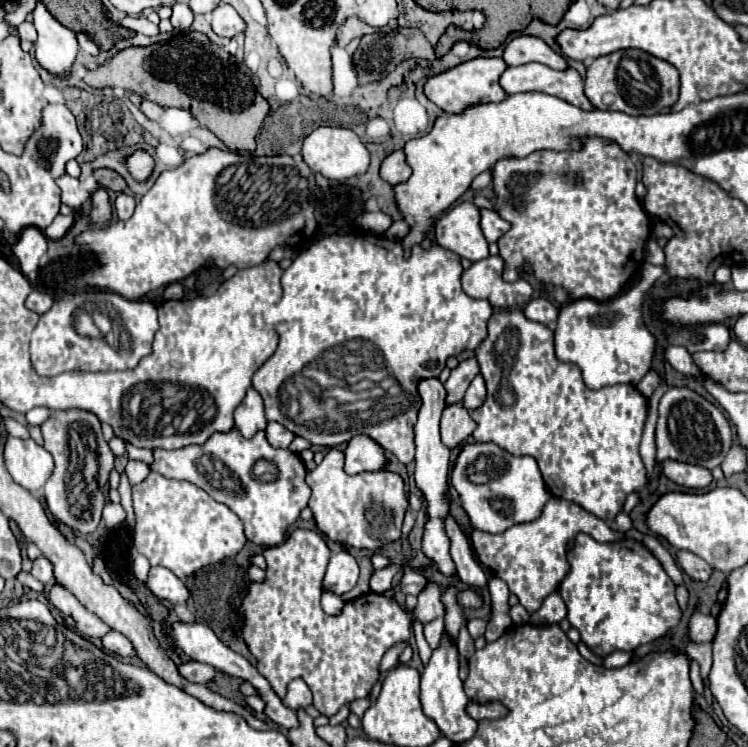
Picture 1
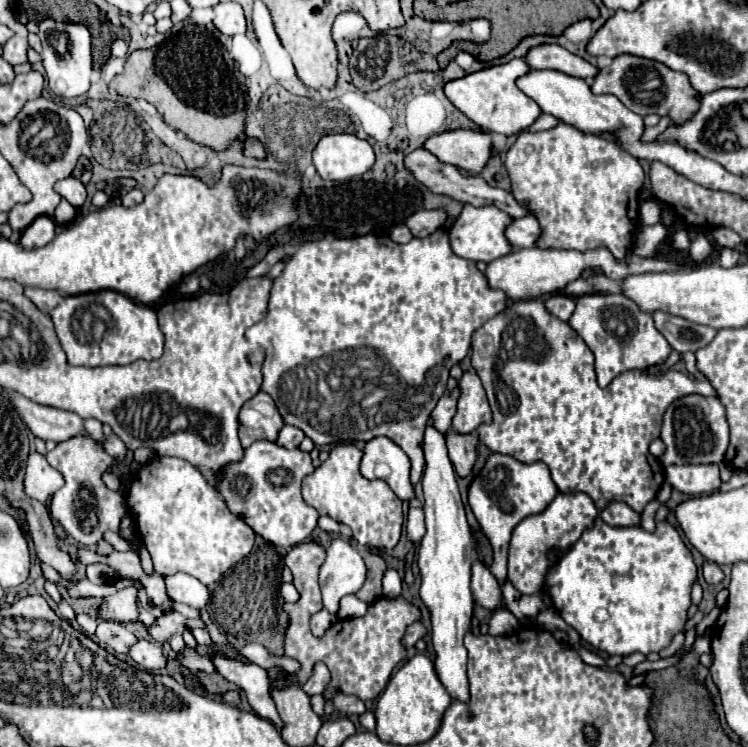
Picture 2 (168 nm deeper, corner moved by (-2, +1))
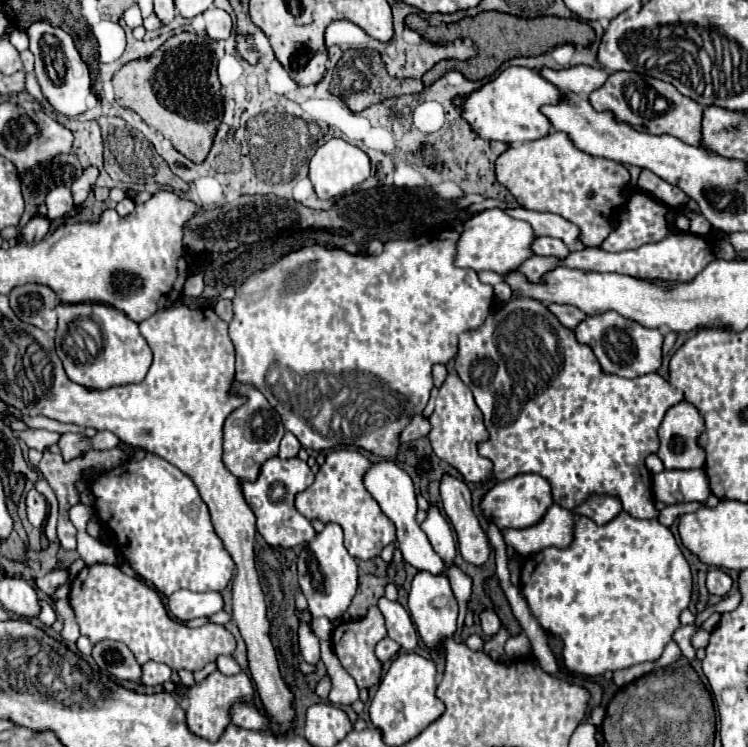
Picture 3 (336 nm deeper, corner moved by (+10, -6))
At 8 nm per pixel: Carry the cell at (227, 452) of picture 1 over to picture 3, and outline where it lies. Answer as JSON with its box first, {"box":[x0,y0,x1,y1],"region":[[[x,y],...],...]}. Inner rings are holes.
{"box":[242,459,316,547],"region":[[[268,459],[262,465],[262,471],[254,483],[242,483],[242,491],[246,497],[246,503],[254,511],[258,519],[258,533],[266,539],[266,543],[274,547],[296,547],[302,543],[308,543],[316,531],[312,529],[310,521],[300,515],[294,507],[294,499],[300,491],[308,489],[314,483],[314,473],[310,471],[308,463],[302,459]]]}

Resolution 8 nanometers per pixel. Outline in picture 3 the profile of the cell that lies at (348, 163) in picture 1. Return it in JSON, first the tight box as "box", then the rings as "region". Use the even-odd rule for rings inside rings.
{"box":[310,139,370,201],"region":[[[330,139],[322,147],[318,147],[314,157],[310,159],[310,181],[316,189],[316,195],[324,201],[340,199],[368,177],[370,177],[370,157],[356,145],[346,143],[344,139]]]}

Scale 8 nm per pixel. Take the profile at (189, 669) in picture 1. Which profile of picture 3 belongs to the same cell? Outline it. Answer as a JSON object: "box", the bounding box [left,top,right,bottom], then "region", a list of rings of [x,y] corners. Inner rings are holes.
{"box":[232,705,270,731],"region":[[[234,705],[232,723],[244,729],[252,729],[252,731],[270,729],[270,719],[262,715],[256,707],[250,707],[250,705]]]}

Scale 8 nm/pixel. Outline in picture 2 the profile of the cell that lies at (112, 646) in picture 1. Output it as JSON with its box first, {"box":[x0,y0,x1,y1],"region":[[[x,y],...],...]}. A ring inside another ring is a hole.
{"box":[128,638,166,670],"region":[[[144,638],[138,640],[136,644],[132,644],[132,648],[128,650],[128,658],[134,660],[144,670],[158,670],[158,668],[166,666],[166,658],[162,654],[162,648],[150,644]]]}

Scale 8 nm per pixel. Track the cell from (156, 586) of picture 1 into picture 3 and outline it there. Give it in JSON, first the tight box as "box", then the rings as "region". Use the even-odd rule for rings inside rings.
{"box":[168,589,224,621],"region":[[[178,589],[168,597],[168,611],[178,621],[190,621],[196,617],[208,617],[224,609],[224,599],[216,591],[194,593],[188,589]]]}

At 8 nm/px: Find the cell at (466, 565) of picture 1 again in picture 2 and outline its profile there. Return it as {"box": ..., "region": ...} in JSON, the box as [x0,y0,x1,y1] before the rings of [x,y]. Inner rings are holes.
{"box":[472,560,502,610],"region":[[[478,560],[472,562],[472,596],[480,606],[488,610],[494,610],[502,602],[502,592],[496,578]]]}

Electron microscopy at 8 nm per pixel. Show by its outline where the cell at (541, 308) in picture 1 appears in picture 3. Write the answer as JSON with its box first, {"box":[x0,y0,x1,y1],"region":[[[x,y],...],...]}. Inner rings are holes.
{"box":[550,303,586,329],"region":[[[552,303],[552,305],[550,305],[550,311],[552,311],[552,313],[560,319],[560,323],[566,325],[568,329],[576,329],[578,323],[586,319],[586,315],[584,315],[580,309],[572,307],[572,305],[558,305],[558,303]]]}

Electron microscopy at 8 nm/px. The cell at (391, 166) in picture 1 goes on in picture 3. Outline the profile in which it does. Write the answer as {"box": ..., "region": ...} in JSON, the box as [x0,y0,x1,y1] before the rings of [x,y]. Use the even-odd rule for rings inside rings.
{"box":[506,209,586,251],"region":[[[508,209],[506,213],[514,219],[522,219],[526,223],[530,223],[532,229],[536,231],[536,235],[548,235],[548,237],[556,237],[556,239],[564,241],[564,245],[570,251],[580,251],[586,247],[580,241],[580,229],[560,215],[540,213],[540,211],[530,211],[530,209]]]}

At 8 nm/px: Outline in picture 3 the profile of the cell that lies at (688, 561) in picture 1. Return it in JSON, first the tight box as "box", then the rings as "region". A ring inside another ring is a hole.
{"box":[706,569,732,597],"region":[[[712,569],[712,571],[708,571],[706,587],[708,587],[710,595],[724,597],[732,589],[732,577],[728,573],[724,573],[722,569]]]}

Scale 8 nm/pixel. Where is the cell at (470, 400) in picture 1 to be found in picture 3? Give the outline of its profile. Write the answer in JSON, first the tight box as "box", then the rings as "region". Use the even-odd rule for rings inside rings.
{"box":[428,375,492,483],"region":[[[448,375],[446,381],[440,387],[440,393],[436,397],[436,409],[430,415],[432,431],[428,433],[428,439],[432,443],[434,453],[458,469],[466,483],[484,483],[492,479],[492,463],[478,455],[478,443],[488,439],[488,431],[484,427],[484,415],[474,403],[472,391],[460,381],[458,375]]]}

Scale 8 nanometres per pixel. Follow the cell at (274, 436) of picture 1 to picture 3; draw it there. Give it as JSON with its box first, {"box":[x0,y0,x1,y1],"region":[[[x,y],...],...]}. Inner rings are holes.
{"box":[278,433,300,459],"region":[[[286,433],[284,435],[284,439],[282,439],[282,443],[280,443],[280,453],[278,453],[278,457],[280,459],[290,459],[290,457],[296,457],[298,455],[298,451],[300,451],[300,441],[296,439],[296,435],[294,433]]]}

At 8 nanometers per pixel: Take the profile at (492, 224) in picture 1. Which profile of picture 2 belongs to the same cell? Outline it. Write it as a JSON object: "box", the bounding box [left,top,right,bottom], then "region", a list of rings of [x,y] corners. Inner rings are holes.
{"box":[504,216,540,248],"region":[[[534,216],[512,220],[512,224],[508,224],[508,228],[504,230],[504,236],[514,248],[532,248],[536,238],[540,236],[538,220]]]}

